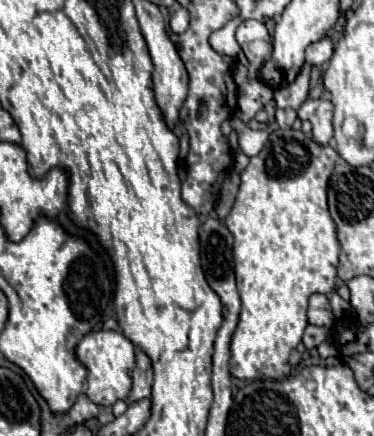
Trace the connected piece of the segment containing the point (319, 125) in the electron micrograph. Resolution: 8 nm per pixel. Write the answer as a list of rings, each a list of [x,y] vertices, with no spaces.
[[[306,99],[298,109],[302,121],[312,123],[312,137],[318,145],[328,145],[332,139],[332,103],[326,99]]]

